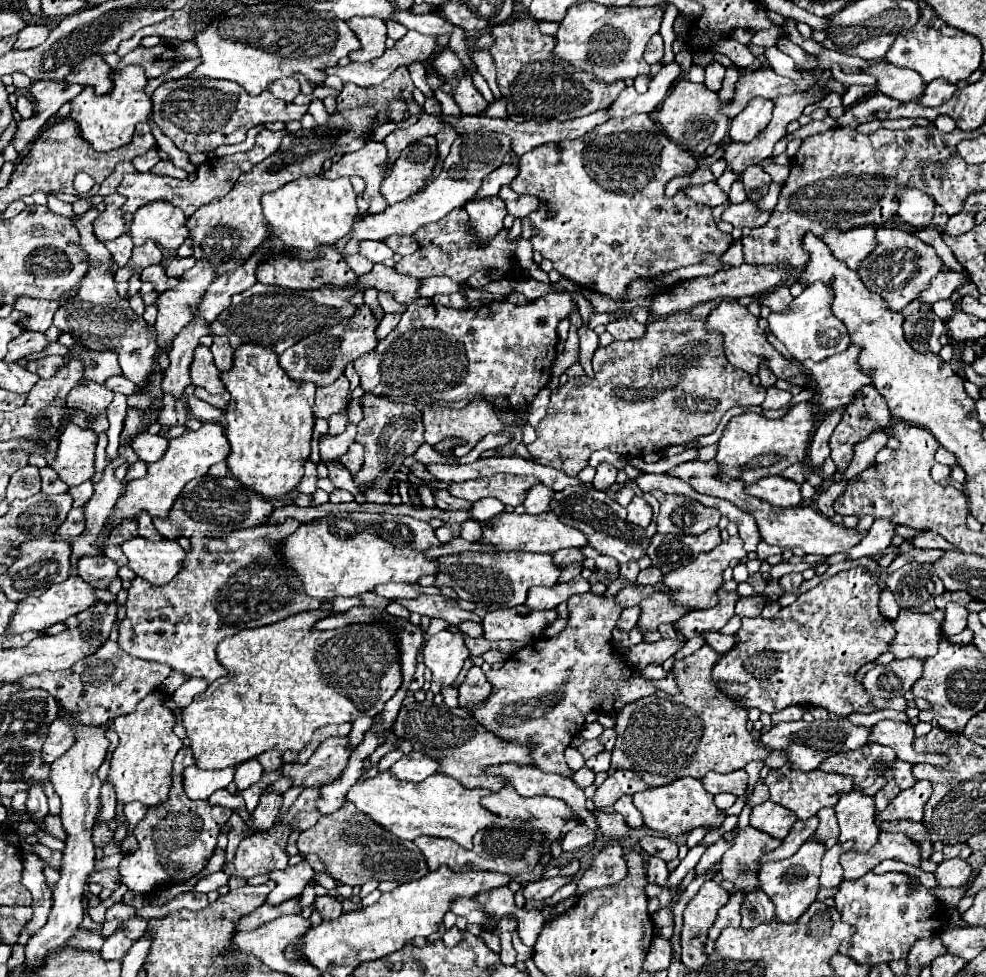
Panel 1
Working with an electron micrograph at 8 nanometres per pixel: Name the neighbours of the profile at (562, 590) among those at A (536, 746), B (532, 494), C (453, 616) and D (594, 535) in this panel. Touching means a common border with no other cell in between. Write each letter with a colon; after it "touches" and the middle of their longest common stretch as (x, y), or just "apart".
A: touches (577, 593)
B: apart
C: apart
D: apart

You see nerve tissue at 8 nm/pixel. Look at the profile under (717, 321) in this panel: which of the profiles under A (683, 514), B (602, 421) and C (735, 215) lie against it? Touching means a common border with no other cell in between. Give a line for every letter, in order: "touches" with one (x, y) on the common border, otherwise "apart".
A: apart
B: touches (723, 349)
C: apart

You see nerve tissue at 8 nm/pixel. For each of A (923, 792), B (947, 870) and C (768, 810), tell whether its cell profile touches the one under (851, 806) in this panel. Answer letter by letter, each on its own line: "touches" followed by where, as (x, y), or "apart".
A: touches (874, 822)
B: apart
C: apart

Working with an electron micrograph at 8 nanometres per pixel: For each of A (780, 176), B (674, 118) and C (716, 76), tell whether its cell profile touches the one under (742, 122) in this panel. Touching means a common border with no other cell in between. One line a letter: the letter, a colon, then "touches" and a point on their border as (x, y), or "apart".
A: apart
B: touches (729, 126)
C: apart

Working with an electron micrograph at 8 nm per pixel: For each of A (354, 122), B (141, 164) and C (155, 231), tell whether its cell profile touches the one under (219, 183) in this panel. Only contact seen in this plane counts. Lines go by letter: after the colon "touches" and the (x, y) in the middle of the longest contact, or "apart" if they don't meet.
A: touches (239, 175)
B: touches (143, 172)
C: touches (168, 201)

